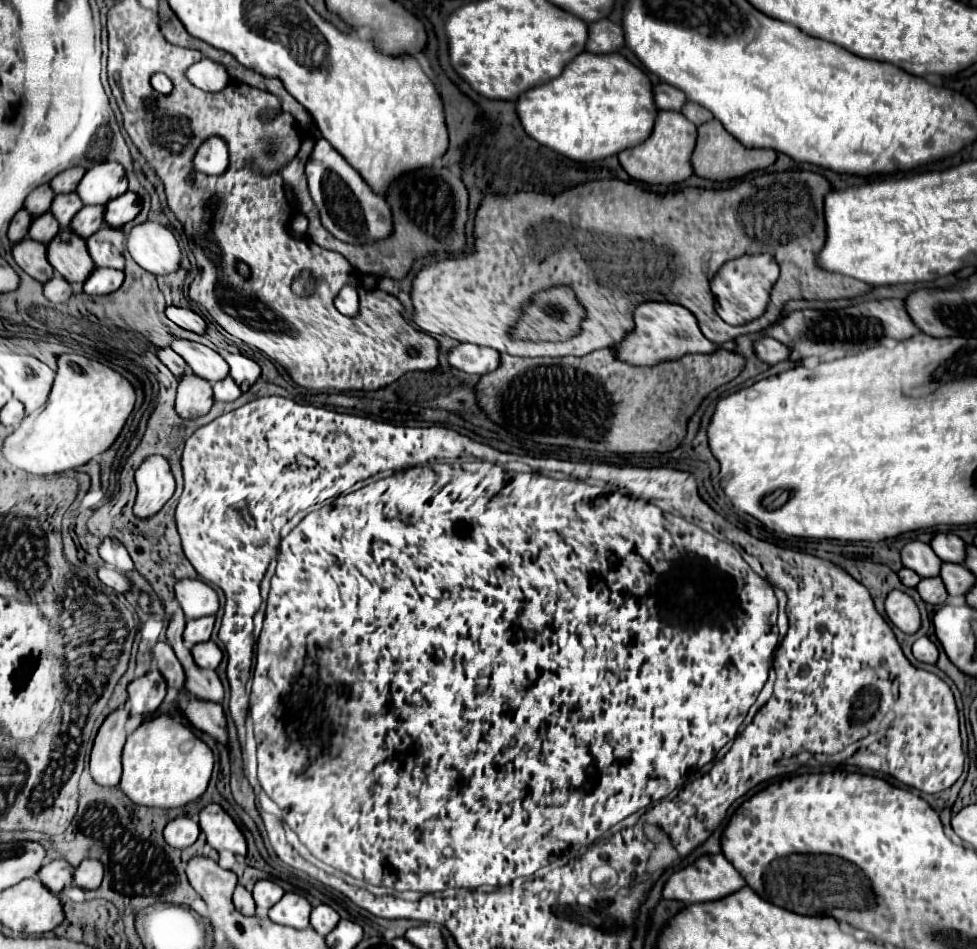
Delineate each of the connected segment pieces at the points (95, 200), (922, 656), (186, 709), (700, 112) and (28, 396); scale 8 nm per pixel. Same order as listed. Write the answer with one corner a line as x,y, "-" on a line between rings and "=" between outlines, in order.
98,163
86,171
76,191
84,205
106,205
128,191
126,171
120,163
=
920,637
920,639
912,645
912,653
914,653
914,657
916,657
918,661
922,661
922,663
934,665
934,663
938,661
938,649
936,649
936,645
934,645
928,637
=
192,699
190,703
180,703
180,709
196,729
212,735
216,741
228,747
226,717
218,703
206,703
206,701
=
692,101
682,109
682,115
688,117
694,125
702,125
702,123
714,119
714,115
712,115
706,107
702,107
702,105
698,105
698,103
692,103
=
16,355
14,369
4,375
4,383
12,389
14,397
24,403
26,413
36,411
46,403
52,381
54,371
32,355

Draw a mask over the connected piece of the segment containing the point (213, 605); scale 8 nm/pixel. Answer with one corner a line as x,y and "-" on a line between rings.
180,579
174,585
176,599
180,601
184,615
188,619
198,619
204,615
214,615
220,607
216,591
200,579

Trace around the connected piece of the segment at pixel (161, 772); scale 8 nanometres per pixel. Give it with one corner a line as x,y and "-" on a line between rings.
158,715
144,721
134,733
128,735
122,765
124,773
120,789
134,799
134,803
170,809
182,807
206,791
214,767
214,755
212,749
186,725
174,721
170,715

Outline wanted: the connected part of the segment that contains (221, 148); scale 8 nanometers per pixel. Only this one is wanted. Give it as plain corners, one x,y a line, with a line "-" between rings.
217,136
206,139
196,157
194,167
206,175
220,175
228,168
228,152
225,152
225,141

